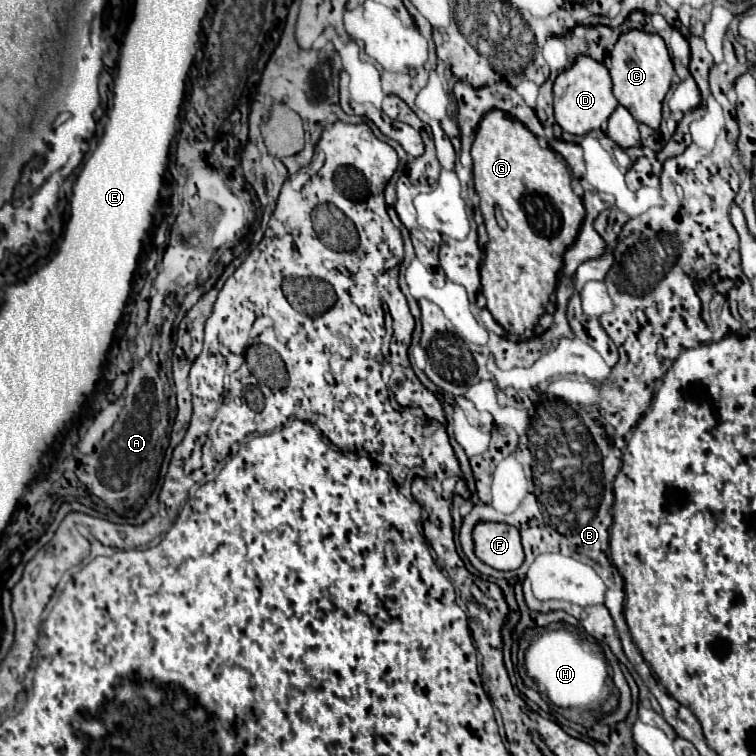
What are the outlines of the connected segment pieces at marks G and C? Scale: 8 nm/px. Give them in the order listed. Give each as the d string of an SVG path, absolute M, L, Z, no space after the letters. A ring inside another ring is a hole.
M490 110L482 118L472 144L472 160L474 188L480 196L480 212L488 230L488 244L484 248L484 260L480 266L484 296L494 320L508 332L522 336L528 328L534 328L538 318L546 312L546 304L556 288L558 272L562 268L562 254L574 242L586 212L582 200L572 190L566 162L552 148L542 148L538 138L520 120L506 116L506 112ZM494 204L500 204L506 228L498 226Z
M636 28L620 34L612 48L608 70L614 82L616 100L628 108L638 122L644 122L650 128L658 128L662 118L662 100L674 78L674 64L662 36Z

